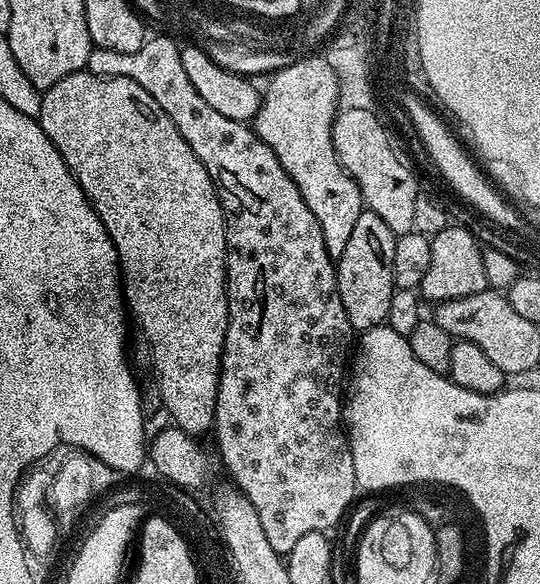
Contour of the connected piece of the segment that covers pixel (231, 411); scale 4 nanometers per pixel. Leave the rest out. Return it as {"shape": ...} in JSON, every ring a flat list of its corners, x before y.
{"shape":[[168,36,145,39,144,45,130,54,93,47,87,71,138,82,166,110,170,122,178,126,182,138,186,138,190,150,198,154,216,183,228,229,228,329,216,395,216,448,225,470,236,483,233,485,258,510,270,546,287,554,294,550,298,538,311,532,327,533,358,495,354,458,342,423,342,393,354,330,338,294,336,265,326,250,318,218,310,214,310,206,306,206,274,150,245,121,218,114,194,90,182,66,180,49,181,45]]}

